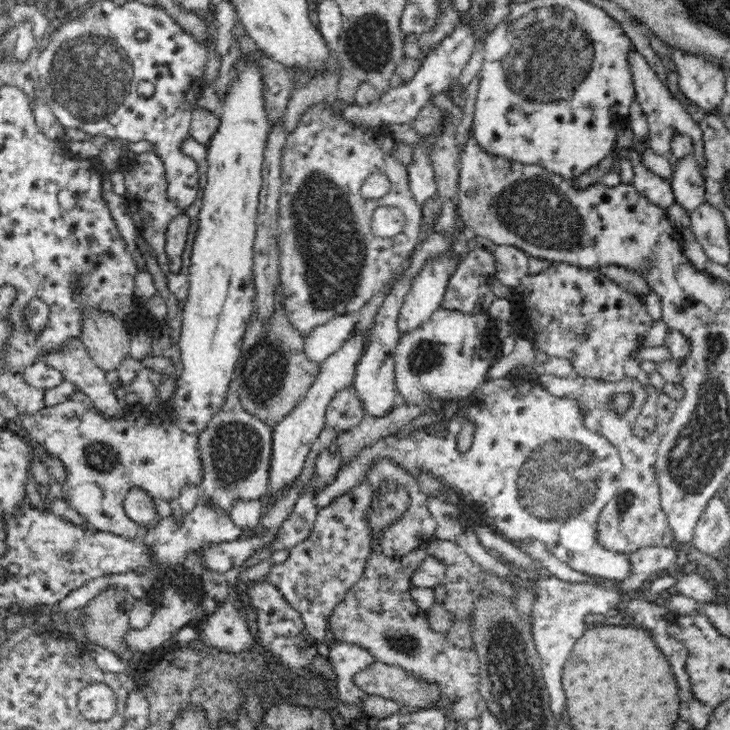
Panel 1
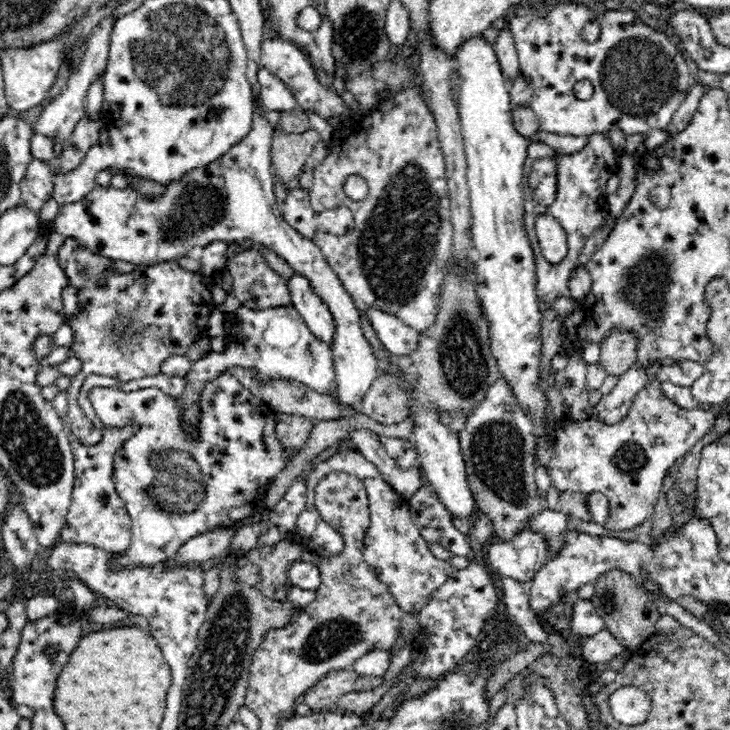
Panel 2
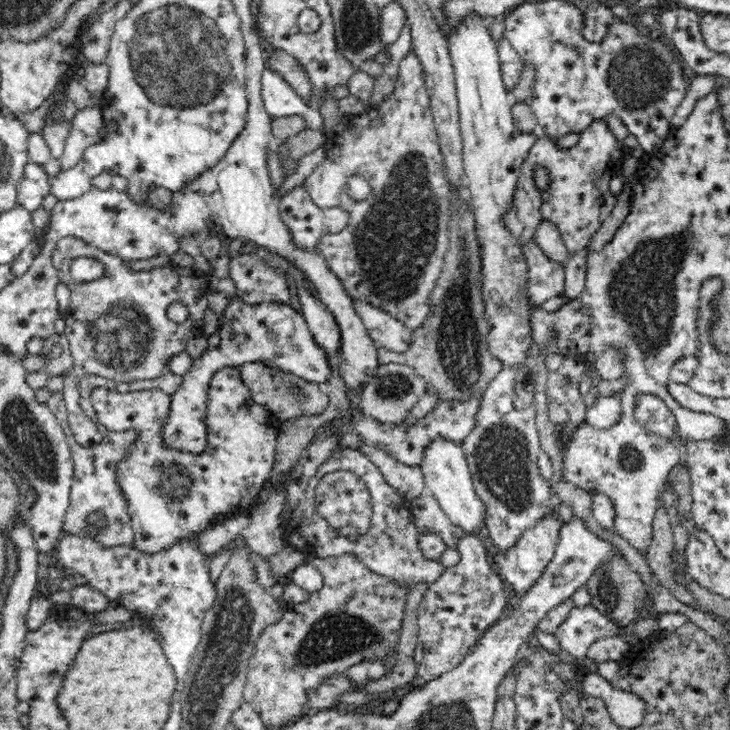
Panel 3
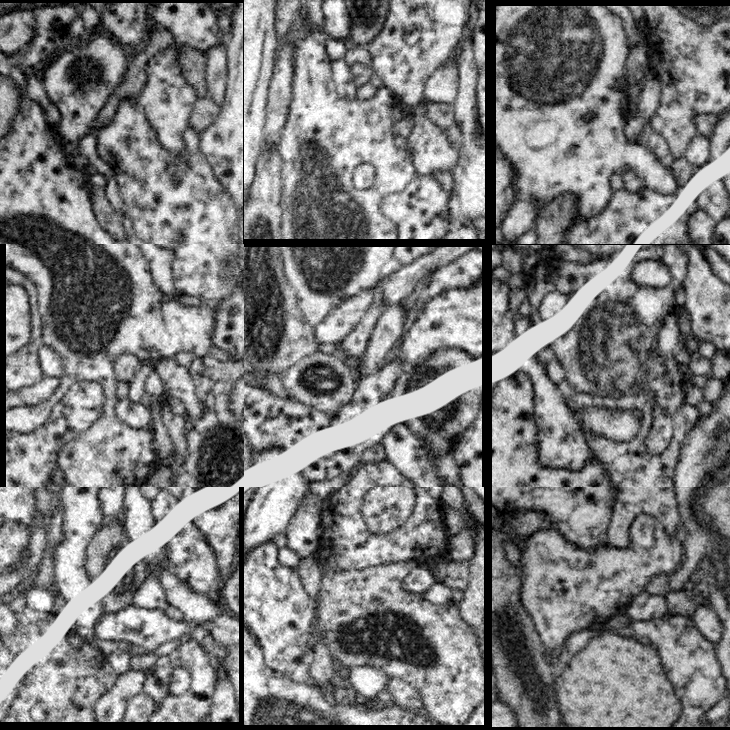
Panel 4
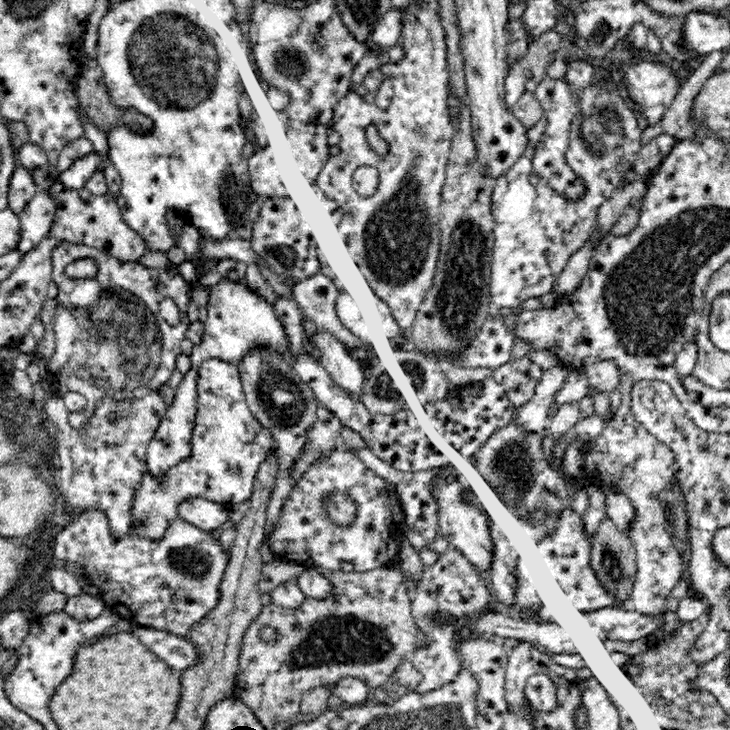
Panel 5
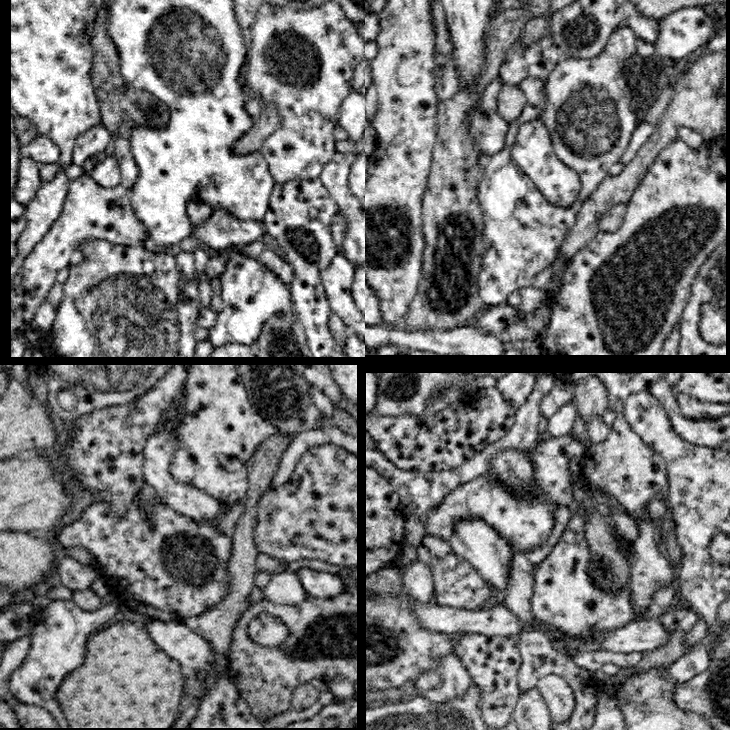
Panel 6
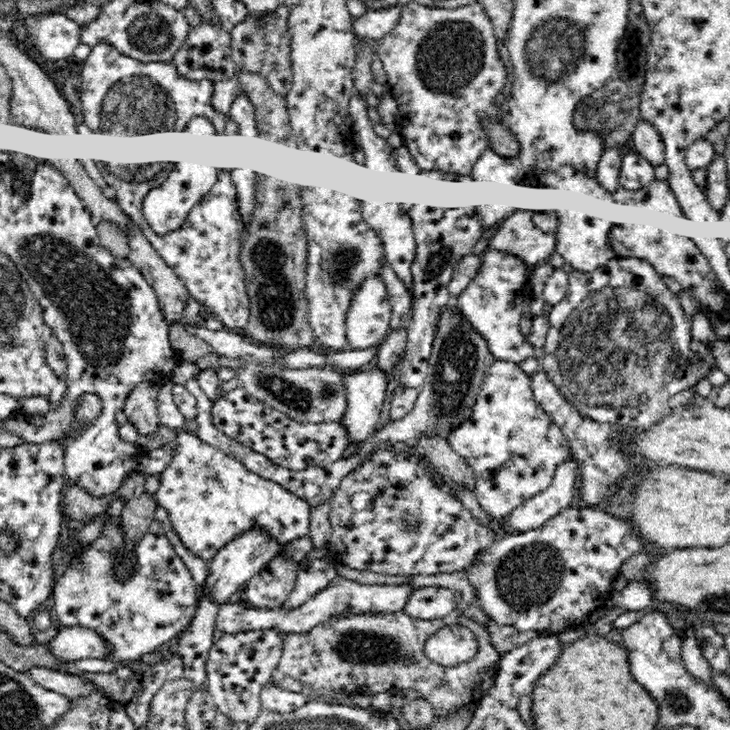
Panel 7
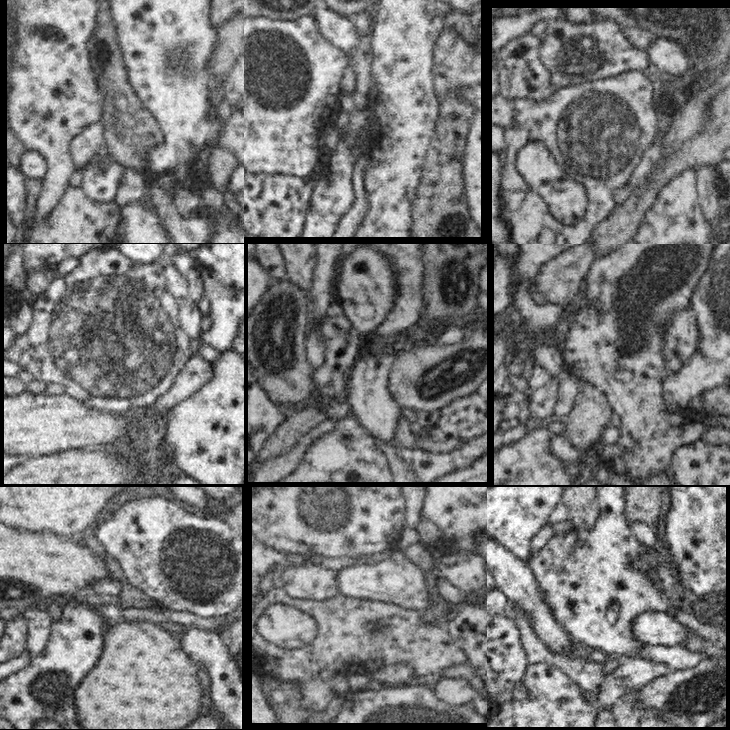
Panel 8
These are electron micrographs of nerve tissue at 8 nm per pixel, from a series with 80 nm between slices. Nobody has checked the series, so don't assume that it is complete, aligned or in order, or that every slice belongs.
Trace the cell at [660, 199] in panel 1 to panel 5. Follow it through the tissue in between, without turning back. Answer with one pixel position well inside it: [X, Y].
[169, 51]

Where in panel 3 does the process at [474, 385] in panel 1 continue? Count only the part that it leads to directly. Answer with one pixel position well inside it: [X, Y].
[270, 333]

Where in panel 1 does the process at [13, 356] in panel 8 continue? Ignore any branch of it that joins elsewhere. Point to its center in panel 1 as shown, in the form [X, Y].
[568, 312]

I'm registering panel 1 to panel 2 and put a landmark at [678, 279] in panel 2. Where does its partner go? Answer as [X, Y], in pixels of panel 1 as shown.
[51, 279]

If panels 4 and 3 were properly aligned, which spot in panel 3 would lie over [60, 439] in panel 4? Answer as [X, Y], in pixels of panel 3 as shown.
[670, 446]

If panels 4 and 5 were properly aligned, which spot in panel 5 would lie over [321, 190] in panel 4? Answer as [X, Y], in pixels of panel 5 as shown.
[408, 197]

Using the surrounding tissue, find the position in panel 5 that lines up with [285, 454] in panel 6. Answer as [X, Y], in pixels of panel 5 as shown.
[287, 460]

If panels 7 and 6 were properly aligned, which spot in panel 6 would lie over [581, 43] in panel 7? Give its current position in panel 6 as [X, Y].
[159, 45]

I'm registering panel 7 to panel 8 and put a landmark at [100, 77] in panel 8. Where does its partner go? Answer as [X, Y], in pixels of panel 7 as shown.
[636, 68]

